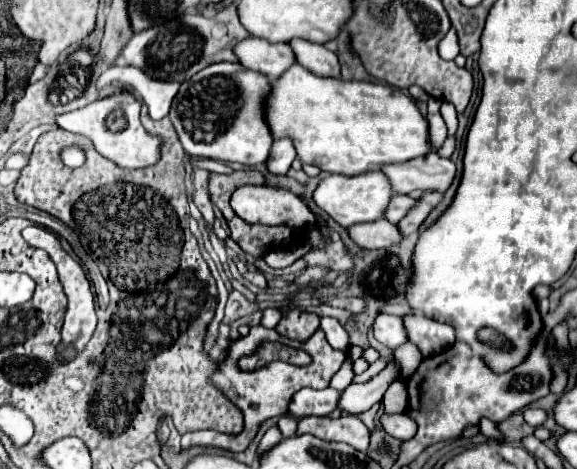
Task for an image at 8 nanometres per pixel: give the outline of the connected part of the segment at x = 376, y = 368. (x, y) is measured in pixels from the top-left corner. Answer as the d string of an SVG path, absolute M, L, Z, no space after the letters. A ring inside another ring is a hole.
M378 359L374 365L370 365L366 371L364 371L361 375L355 375L352 380L353 384L363 383L372 379L374 375L378 375L382 369L384 369L384 365L386 365L386 361L384 359Z

